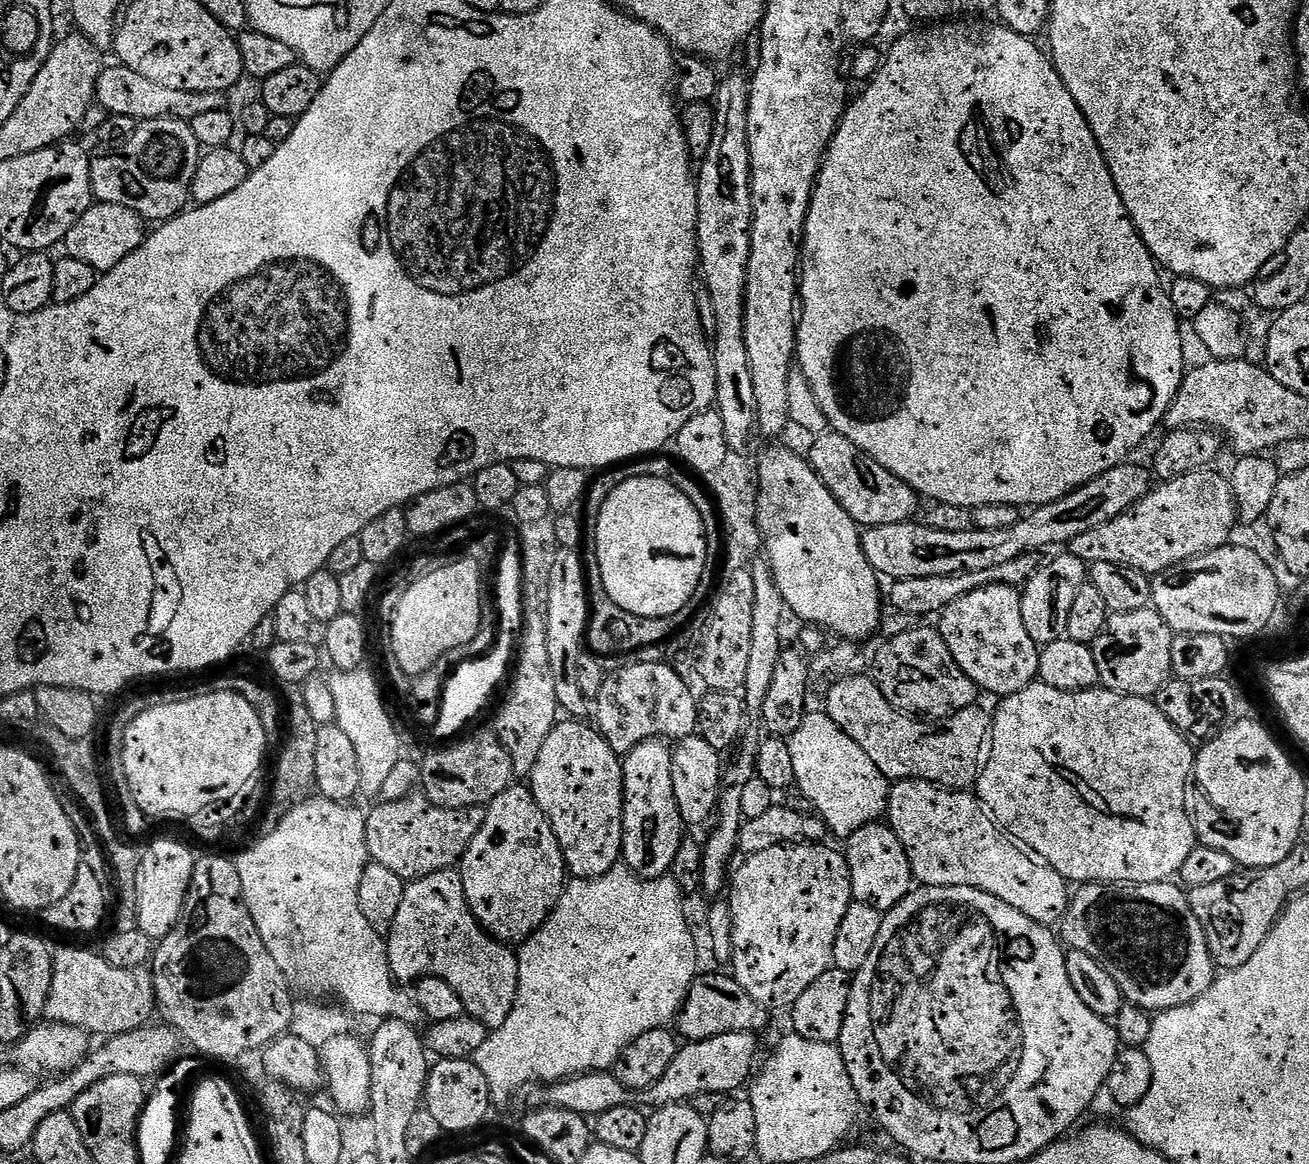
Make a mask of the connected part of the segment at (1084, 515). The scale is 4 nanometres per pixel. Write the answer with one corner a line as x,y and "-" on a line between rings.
1125,462
1106,470
1089,484
1058,498
1058,502
1033,508
1021,515
1014,526
1002,530
972,528
967,532
947,532
929,528
923,522
864,528
864,557
877,574
889,576
889,581
895,582
910,578
938,578
942,574
978,574
978,570
990,570
990,566
1014,562
1014,558
1027,552
1040,554
1043,548
1052,548
1055,544
1071,545
1079,536
1084,536
1086,530
1094,530
1094,526
1102,526
1102,522
1118,518
1118,514
1137,504
1149,492
1149,469
1132,463

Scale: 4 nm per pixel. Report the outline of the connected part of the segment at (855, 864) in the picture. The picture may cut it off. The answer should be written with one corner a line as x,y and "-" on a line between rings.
877,822
860,828
847,837
846,859
852,879
852,894
859,903
885,913
908,897
914,888
912,867
902,842
893,834
887,823

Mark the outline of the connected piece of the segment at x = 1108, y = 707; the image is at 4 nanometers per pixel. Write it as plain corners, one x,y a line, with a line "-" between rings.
1033,682
1027,684
1021,692
1003,697
997,704
1000,705
997,706
996,712
994,708
994,715
990,720
990,747
974,781
974,792
988,815
1017,844
1023,846
1049,868
1062,874
1062,878
1073,885
1163,884
1171,881
1179,873
1182,862
1186,862
1186,858
1190,858
1190,854
1198,846
1194,820
1191,815
1188,817
1187,808
1188,788
1190,792
1190,781
1194,776
1194,748
1188,737
1182,735
1168,721
1162,710
1158,710
1155,699
1110,692
1103,686
1085,692
1067,692
1049,684

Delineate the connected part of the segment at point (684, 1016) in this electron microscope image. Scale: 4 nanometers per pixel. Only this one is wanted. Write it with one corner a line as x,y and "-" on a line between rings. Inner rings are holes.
726,978
722,983
716,984
716,988
712,988
712,984
699,984
698,981
694,981
688,991
688,997
684,1000
684,1005
676,1014
674,1028
681,1037
684,1035
683,1039
688,1042
735,1032
760,1034
768,1024
768,1016
770,1016
769,1009
754,1002
750,994
746,994
738,987
735,979

